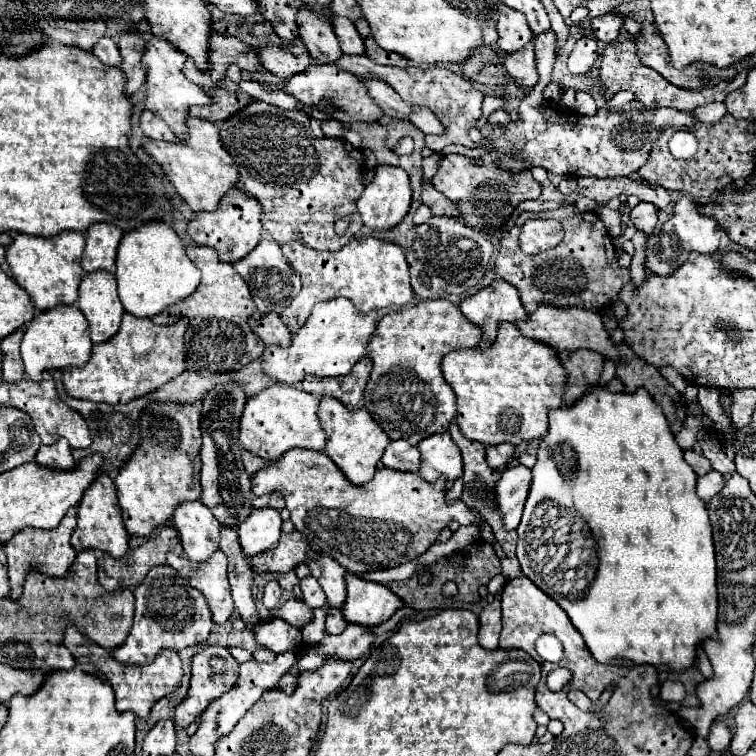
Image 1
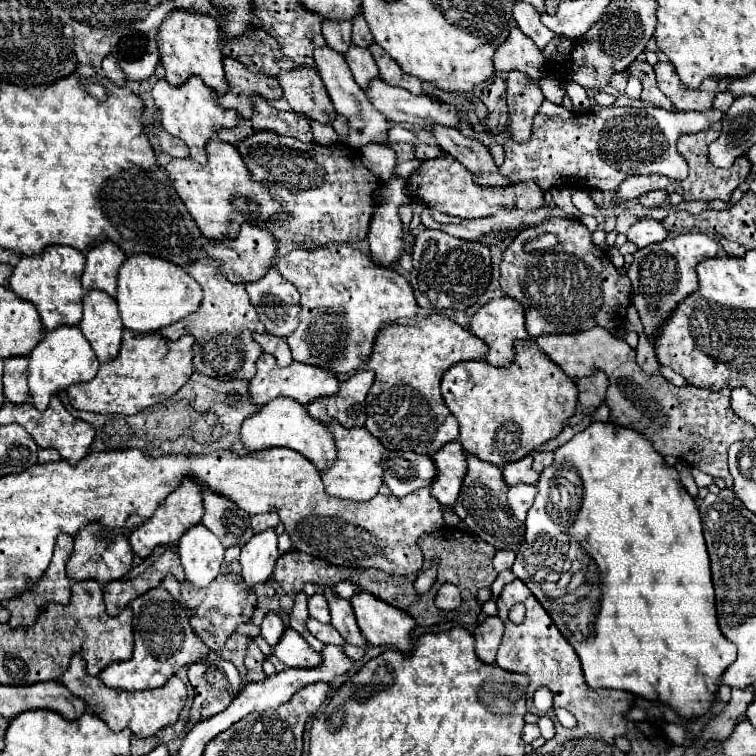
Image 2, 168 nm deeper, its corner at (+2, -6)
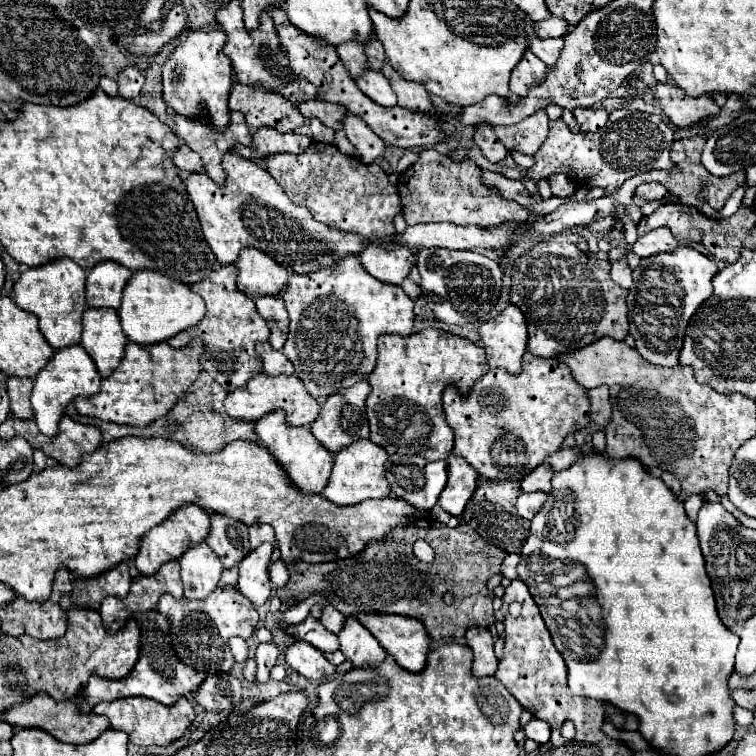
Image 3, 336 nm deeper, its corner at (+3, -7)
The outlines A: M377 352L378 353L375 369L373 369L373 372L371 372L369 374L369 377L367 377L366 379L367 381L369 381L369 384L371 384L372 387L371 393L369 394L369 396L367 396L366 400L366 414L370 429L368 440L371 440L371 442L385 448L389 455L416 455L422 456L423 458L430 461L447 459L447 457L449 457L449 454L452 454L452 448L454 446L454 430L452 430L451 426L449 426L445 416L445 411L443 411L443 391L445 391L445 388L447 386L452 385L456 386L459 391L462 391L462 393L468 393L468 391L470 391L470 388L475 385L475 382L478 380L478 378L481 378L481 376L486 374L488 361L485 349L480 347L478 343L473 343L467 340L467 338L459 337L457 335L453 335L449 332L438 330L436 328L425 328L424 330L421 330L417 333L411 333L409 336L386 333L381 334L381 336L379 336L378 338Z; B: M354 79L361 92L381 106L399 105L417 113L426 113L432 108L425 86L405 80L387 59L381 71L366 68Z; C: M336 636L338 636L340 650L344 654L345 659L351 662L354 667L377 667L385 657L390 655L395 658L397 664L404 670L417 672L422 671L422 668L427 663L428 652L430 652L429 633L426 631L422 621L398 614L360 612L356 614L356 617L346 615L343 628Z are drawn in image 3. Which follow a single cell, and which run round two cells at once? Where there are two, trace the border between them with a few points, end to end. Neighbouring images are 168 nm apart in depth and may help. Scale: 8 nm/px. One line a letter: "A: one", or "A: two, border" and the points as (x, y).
A: one
B: two, border (379, 71), (392, 87), (397, 104)
C: two, border (356, 617), (372, 636), (387, 655)

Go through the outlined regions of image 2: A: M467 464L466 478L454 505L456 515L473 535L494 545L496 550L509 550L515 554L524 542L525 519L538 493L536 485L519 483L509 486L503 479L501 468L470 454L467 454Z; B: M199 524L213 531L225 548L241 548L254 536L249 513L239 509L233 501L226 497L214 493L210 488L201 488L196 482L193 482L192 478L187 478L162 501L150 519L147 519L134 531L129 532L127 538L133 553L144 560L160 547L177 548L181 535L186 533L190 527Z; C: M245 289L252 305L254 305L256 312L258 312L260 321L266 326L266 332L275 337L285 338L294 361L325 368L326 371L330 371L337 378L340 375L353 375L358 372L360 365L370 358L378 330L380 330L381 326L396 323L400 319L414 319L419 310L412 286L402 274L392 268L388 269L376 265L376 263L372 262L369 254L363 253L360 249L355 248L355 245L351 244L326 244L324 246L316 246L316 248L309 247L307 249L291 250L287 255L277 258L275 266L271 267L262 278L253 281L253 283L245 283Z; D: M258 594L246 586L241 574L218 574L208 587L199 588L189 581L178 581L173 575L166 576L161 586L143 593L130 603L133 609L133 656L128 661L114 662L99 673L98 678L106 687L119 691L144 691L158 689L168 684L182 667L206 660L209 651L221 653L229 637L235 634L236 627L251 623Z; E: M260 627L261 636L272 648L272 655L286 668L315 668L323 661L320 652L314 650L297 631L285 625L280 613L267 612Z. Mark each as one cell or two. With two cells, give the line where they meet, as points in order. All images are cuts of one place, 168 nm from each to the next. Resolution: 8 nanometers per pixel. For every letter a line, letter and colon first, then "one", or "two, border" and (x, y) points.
A: two, border (509, 486), (506, 491), (507, 505), (514, 517), (518, 521), (524, 522)
B: two, border (202, 488), (204, 512), (201, 517), (201, 523)
C: two, border (276, 266), (279, 274), (295, 288), (300, 297), (298, 324), (284, 337)
D: two, border (160, 586), (185, 609), (188, 613), (189, 626), (210, 650)
E: two, border (288, 627), (282, 632), (278, 642), (272, 648)

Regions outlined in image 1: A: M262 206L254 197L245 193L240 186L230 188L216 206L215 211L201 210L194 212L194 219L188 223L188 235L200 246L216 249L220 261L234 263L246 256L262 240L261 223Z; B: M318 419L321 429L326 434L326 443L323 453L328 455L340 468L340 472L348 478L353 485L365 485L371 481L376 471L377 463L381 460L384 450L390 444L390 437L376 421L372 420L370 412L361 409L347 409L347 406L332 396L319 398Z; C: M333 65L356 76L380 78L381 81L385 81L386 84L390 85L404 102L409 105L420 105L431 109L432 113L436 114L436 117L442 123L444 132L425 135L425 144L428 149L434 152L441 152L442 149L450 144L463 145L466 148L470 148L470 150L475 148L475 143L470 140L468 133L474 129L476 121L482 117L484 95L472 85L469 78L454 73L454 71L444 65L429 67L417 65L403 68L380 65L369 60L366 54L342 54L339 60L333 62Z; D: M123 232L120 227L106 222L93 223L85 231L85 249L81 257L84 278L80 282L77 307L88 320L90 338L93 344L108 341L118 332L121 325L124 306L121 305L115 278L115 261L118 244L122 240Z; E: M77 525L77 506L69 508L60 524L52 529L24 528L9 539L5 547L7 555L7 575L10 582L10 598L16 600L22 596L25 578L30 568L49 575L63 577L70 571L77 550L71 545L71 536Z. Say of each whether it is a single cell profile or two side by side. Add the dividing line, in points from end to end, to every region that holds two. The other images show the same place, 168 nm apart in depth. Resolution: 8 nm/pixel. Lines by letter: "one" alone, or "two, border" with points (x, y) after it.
A: one
B: one
C: one
D: two, border (85, 272), (102, 269), (114, 274)
E: one

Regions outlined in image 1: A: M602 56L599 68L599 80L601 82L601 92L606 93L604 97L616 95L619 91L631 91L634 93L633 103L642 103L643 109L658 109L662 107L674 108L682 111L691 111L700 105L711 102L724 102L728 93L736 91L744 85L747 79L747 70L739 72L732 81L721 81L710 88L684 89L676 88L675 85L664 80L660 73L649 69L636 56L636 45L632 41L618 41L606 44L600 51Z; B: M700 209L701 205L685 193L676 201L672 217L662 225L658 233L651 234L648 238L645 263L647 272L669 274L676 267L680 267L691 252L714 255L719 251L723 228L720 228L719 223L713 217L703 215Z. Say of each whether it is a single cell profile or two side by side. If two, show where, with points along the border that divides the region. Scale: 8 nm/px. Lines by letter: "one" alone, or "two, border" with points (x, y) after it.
A: one
B: one

